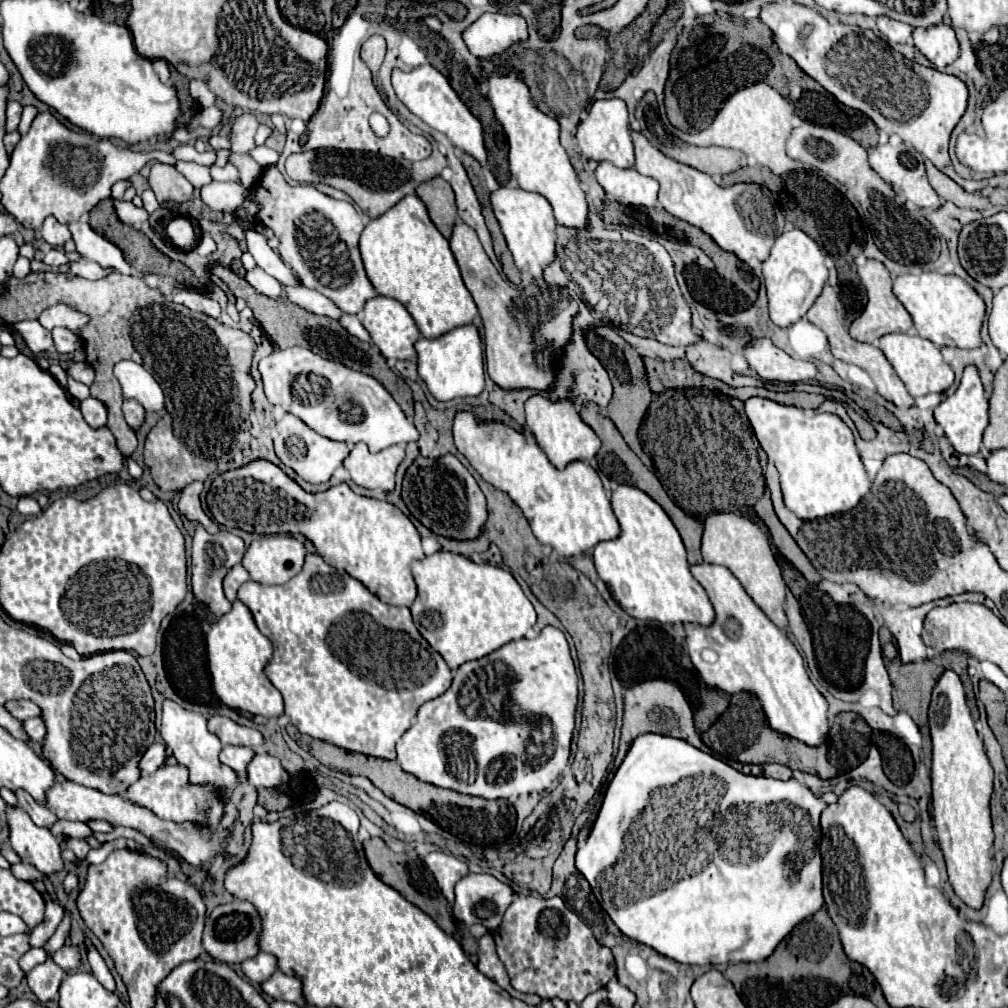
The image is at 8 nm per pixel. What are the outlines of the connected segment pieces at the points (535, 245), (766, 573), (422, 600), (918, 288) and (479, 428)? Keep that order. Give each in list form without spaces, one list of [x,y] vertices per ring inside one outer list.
[[[503,186],[497,192],[491,194],[493,212],[501,224],[503,236],[509,244],[509,250],[515,258],[517,268],[527,268],[529,276],[533,280],[543,278],[543,270],[555,262],[555,220],[553,220],[553,208],[551,204],[535,192],[525,192],[521,188],[509,188]]]
[[[717,512],[705,518],[705,532],[703,532],[703,560],[709,564],[721,564],[733,572],[733,576],[743,584],[745,592],[753,598],[753,602],[769,616],[769,620],[779,626],[781,630],[787,628],[785,618],[785,582],[781,578],[781,568],[771,552],[769,540],[765,532],[750,519],[739,512]]]
[[[437,552],[413,562],[417,600],[411,614],[421,636],[437,650],[451,670],[467,660],[483,658],[511,640],[523,638],[535,624],[535,608],[509,570],[475,564],[453,552]]]
[[[939,272],[903,274],[895,280],[893,292],[897,300],[911,314],[915,330],[921,338],[931,340],[935,346],[977,348],[981,344],[981,324],[985,320],[983,298],[959,276]]]
[[[469,412],[455,416],[453,436],[457,450],[471,462],[481,478],[507,492],[523,510],[535,538],[551,546],[559,556],[579,558],[589,554],[599,542],[619,536],[621,528],[601,478],[587,462],[571,462],[565,470],[557,470],[529,432],[515,432],[499,422],[477,422]]]

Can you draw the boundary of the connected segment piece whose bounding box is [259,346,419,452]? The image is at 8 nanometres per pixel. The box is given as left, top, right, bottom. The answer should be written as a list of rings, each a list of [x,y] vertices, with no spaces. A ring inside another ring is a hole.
[[[275,348],[259,362],[267,400],[273,406],[281,406],[285,412],[301,418],[317,434],[357,444],[365,442],[371,452],[381,452],[393,444],[409,444],[419,440],[419,432],[413,422],[407,420],[393,396],[371,376],[355,372],[339,362],[325,360],[307,348]]]

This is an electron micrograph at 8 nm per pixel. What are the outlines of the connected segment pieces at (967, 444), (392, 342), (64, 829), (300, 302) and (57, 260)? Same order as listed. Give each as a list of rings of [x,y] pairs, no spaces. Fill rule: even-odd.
[[[967,366],[965,372],[963,372],[963,378],[961,378],[961,384],[959,384],[957,392],[953,396],[945,398],[935,408],[935,422],[945,430],[945,436],[949,438],[949,442],[953,444],[953,448],[959,454],[971,456],[971,454],[977,454],[979,448],[981,448],[981,436],[983,436],[983,430],[989,424],[987,412],[989,412],[989,404],[987,404],[979,374],[977,374],[975,366]]]
[[[387,296],[367,300],[363,326],[385,358],[411,360],[417,356],[413,344],[421,338],[421,332],[401,302]]]
[[[57,820],[53,824],[51,834],[57,838],[85,838],[91,836],[91,828],[83,822],[69,822],[69,820]]]
[[[281,286],[283,288],[283,294],[287,296],[287,300],[291,300],[293,304],[313,312],[313,314],[321,314],[321,316],[329,316],[329,318],[339,318],[341,316],[341,310],[323,294],[315,292],[315,290],[309,290],[305,286]]]
[[[51,248],[47,254],[45,254],[45,260],[43,260],[47,266],[51,266],[51,268],[59,268],[59,266],[63,266],[63,264],[67,264],[69,260],[67,260],[67,256],[65,256],[65,252],[63,250],[57,250],[57,248]]]

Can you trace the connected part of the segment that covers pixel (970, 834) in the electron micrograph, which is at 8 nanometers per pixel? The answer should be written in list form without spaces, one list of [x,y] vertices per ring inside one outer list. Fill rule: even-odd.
[[[945,670],[939,678],[929,708],[929,726],[933,740],[933,822],[947,862],[949,882],[955,894],[973,910],[979,910],[991,884],[993,828],[989,802],[993,794],[993,768],[977,736],[973,716],[965,704],[965,692],[959,676]]]

